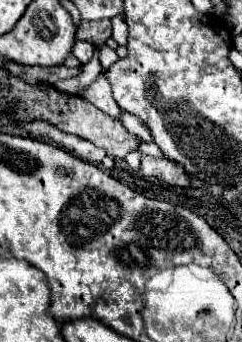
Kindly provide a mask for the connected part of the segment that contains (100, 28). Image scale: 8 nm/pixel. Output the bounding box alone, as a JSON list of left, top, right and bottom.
[78,20,112,46]

